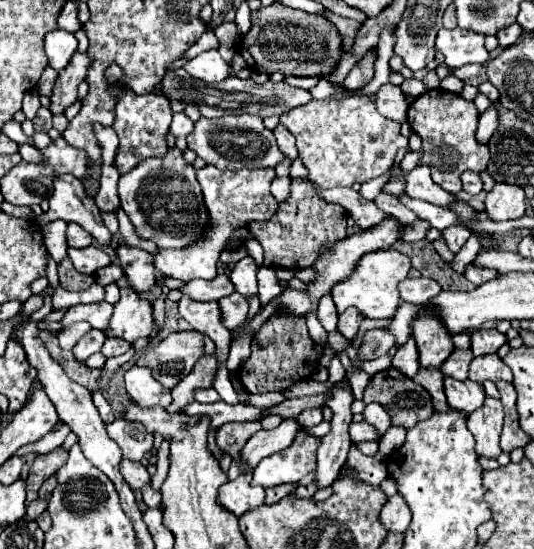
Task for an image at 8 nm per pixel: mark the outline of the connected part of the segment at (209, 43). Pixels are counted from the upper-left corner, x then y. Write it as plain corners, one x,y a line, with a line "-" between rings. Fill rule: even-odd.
205,31
202,37
196,41
196,45
192,45
192,47
182,55
182,59
192,59
192,57
196,57
198,53
202,53
202,51
207,51
208,49
218,49
218,38
212,31

